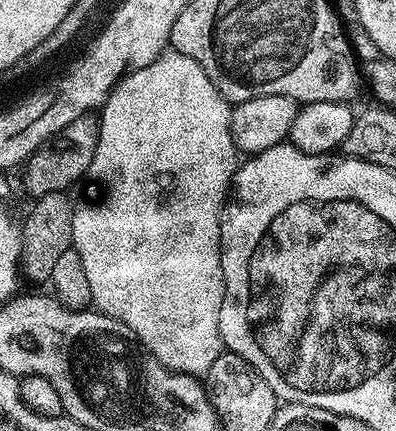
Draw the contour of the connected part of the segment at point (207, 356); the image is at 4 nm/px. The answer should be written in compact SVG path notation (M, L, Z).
M175 50L165 51L154 62L150 62L150 66L139 68L136 72L130 72L108 95L108 101L104 103L104 107L98 116L98 142L96 143L96 153L88 167L86 183L83 185L84 197L73 207L73 242L72 247L76 249L78 258L82 258L82 266L86 270L86 278L90 281L90 294L92 295L93 305L99 311L105 312L108 316L113 316L116 320L121 320L132 331L132 335L136 337L141 345L148 347L147 351L154 358L158 358L158 362L162 362L167 368L171 368L174 372L185 372L197 378L203 377L209 370L210 366L214 366L214 358L218 358L222 351L220 343L220 323L218 322L218 314L222 310L222 302L224 301L224 275L222 274L222 262L220 261L220 214L224 210L226 201L230 196L230 185L233 176L236 175L238 167L238 149L234 138L232 137L232 108L229 101L224 99L223 94L214 86L214 82L210 82L210 78L206 78L206 70L202 70L202 66L198 66L198 62L194 62L194 58L186 58L186 54Z

